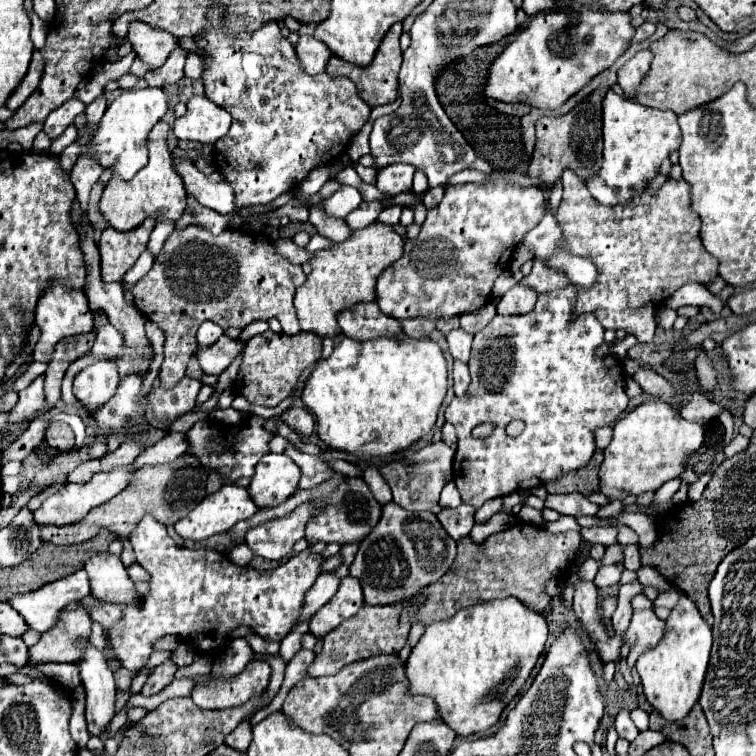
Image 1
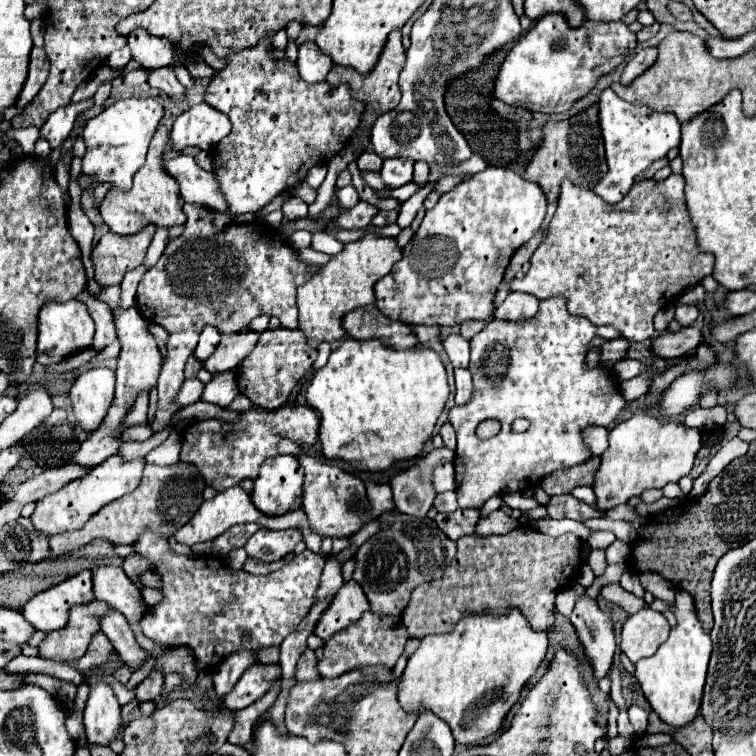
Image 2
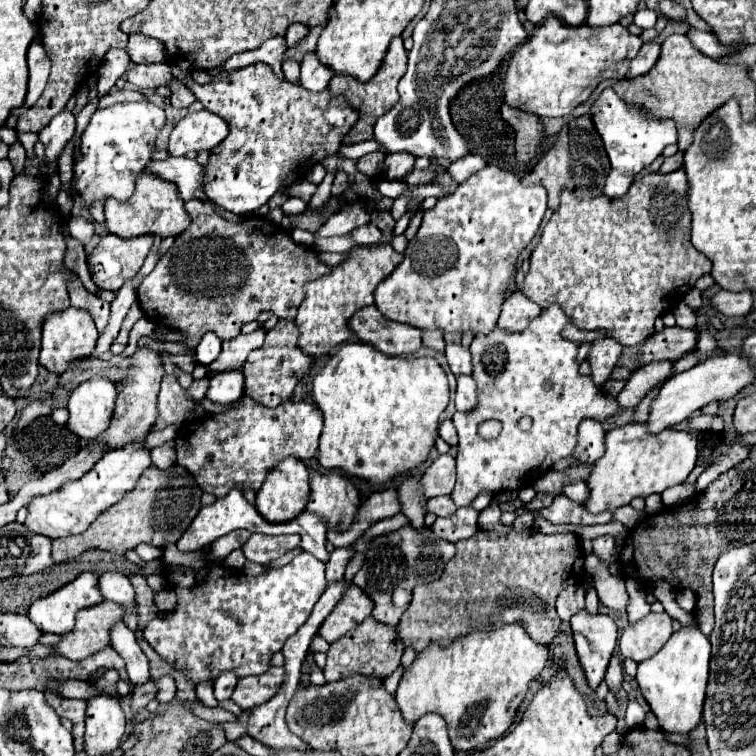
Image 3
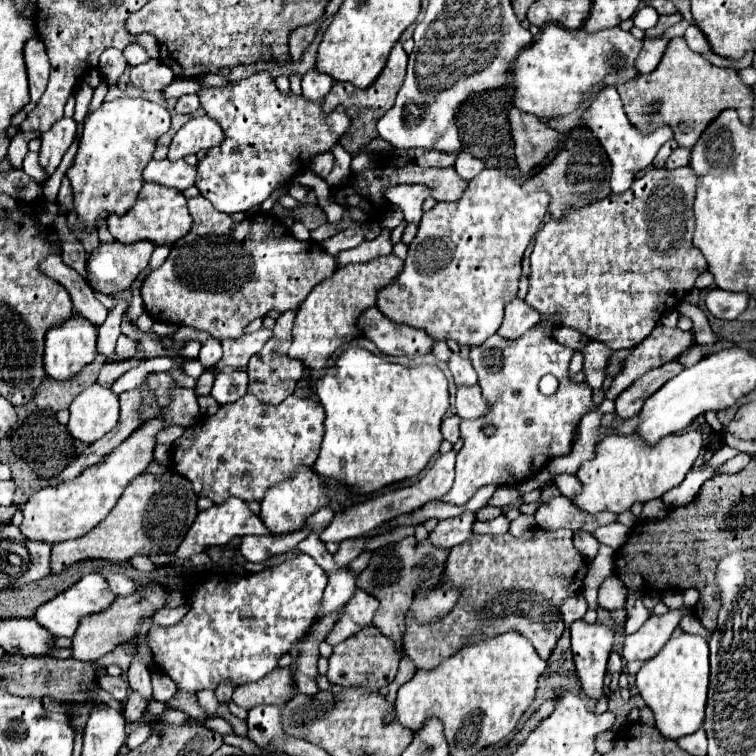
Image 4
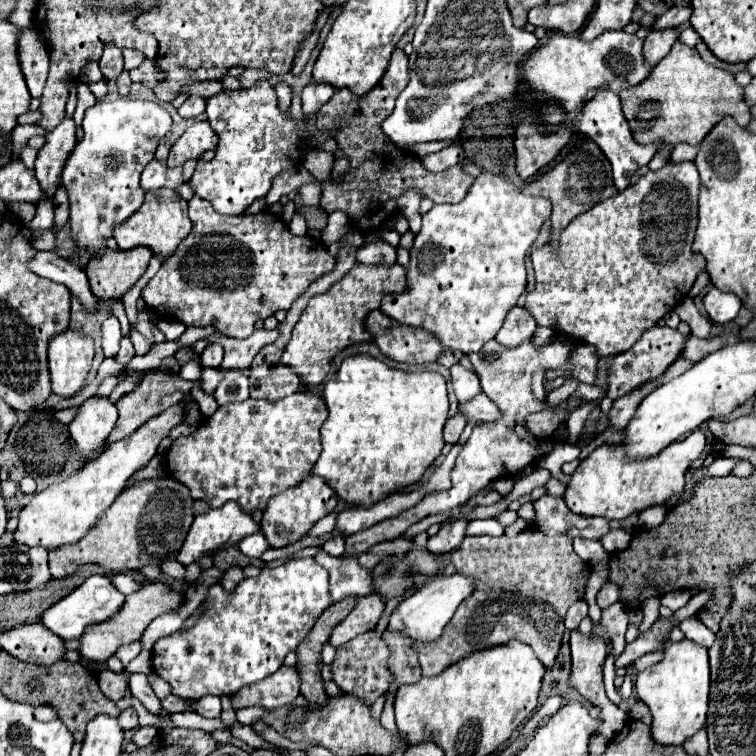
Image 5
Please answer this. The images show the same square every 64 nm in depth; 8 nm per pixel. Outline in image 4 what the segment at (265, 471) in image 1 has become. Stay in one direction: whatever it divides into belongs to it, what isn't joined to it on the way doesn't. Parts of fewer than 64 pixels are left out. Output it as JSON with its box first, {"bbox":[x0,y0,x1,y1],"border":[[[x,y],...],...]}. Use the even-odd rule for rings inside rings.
{"bbox":[260,466,322,534],"border":[[[308,466],[296,468],[296,472],[282,480],[280,484],[266,490],[262,502],[260,502],[260,518],[262,522],[274,532],[274,534],[290,534],[296,532],[302,522],[316,510],[320,510],[320,482],[322,478]]]}

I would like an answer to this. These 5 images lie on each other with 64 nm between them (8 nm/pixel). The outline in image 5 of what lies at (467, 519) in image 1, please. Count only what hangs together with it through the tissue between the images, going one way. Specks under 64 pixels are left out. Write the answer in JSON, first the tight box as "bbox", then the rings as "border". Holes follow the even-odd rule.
{"bbox":[426,518,468,554],"border":[[[458,518],[454,522],[450,522],[450,520],[442,522],[438,534],[428,538],[426,548],[430,548],[430,552],[436,552],[436,554],[456,550],[462,544],[462,540],[466,538],[466,526],[468,526],[466,518]]]}

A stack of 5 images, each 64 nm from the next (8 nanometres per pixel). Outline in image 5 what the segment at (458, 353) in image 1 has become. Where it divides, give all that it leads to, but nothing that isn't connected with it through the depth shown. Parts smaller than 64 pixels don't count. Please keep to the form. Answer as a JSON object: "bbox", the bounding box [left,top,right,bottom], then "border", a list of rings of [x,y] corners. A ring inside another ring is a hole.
{"bbox":[450,362,482,402],"border":[[[456,362],[450,368],[450,374],[452,374],[452,386],[454,386],[458,402],[470,400],[472,396],[476,396],[482,390],[478,376],[474,372],[470,372],[468,368],[464,368],[460,362]]]}

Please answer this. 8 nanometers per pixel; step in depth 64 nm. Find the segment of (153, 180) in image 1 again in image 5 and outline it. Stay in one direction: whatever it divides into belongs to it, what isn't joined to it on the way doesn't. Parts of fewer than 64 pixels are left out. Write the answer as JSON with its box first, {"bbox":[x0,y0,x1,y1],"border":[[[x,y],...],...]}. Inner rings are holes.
{"bbox":[114,188,192,258],"border":[[[158,188],[146,192],[144,204],[122,224],[114,226],[114,238],[118,242],[118,248],[130,250],[134,246],[148,246],[152,252],[168,258],[192,230],[192,220],[188,218],[188,202],[180,198],[176,190],[170,188]]]}

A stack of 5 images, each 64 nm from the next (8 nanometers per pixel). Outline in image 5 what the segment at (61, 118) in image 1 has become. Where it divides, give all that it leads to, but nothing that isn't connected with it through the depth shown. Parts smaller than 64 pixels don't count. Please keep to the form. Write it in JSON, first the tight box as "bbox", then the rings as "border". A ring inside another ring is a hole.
{"bbox":[36,118,76,198],"border":[[[64,118],[54,130],[46,132],[46,144],[36,158],[36,178],[48,198],[58,188],[58,176],[76,146],[76,124],[72,118]]]}

